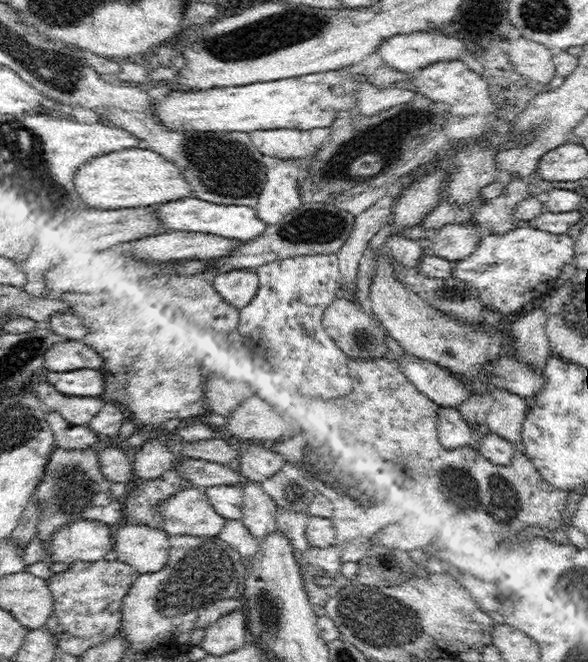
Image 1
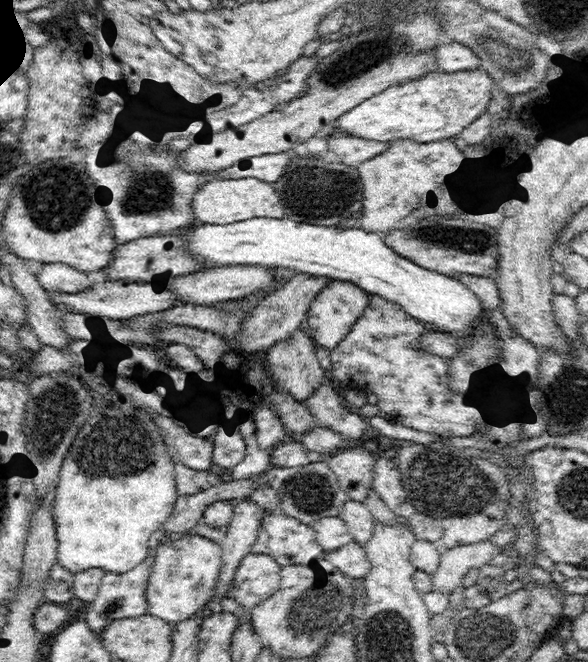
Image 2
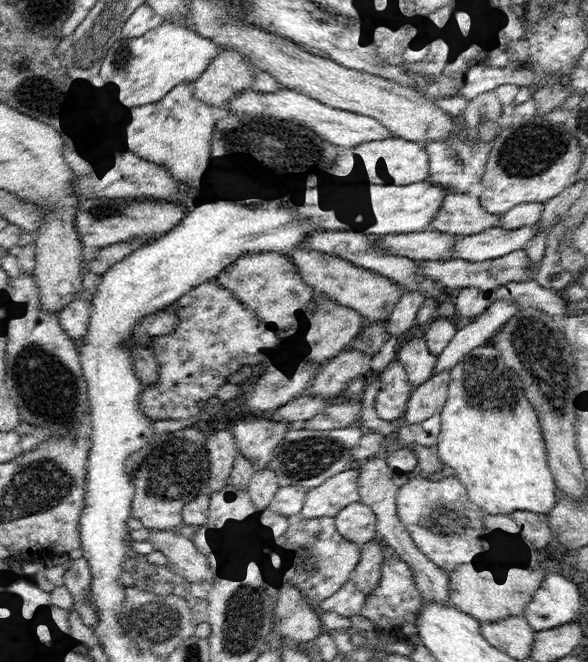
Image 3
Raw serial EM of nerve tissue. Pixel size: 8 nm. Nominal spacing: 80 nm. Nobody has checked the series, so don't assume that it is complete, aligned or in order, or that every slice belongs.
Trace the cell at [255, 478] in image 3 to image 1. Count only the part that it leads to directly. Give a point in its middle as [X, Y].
[259, 515]

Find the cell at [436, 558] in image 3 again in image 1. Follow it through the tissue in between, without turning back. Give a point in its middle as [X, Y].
[80, 541]

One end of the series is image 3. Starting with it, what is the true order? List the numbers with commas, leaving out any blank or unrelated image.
3, 2, 1

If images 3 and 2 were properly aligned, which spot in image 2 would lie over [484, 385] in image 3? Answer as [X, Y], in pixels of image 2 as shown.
[123, 444]

